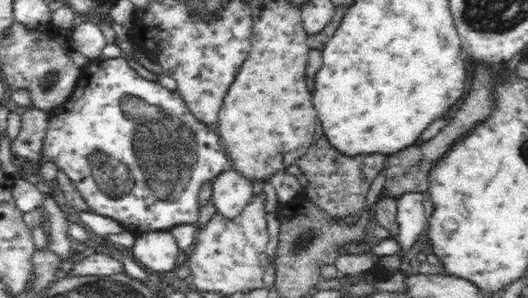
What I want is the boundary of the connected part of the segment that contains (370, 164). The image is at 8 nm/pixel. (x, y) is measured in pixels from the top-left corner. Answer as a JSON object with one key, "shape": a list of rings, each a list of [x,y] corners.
{"shape":[[[323,135],[313,141],[309,150],[295,163],[309,181],[304,187],[304,196],[332,217],[348,219],[365,210],[365,196],[371,182],[386,167],[386,160],[387,156],[382,154],[343,156]]]}

